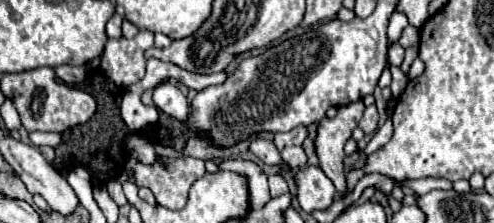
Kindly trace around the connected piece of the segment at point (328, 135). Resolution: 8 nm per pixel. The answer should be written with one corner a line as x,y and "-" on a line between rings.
363,101
349,103
337,111
335,121
329,121
327,117
319,123
315,149
319,155
319,167
323,173
333,181
337,187
339,199
345,199
349,193
345,171
343,171
343,159
345,159
345,141
351,137
351,131
357,127
359,117
363,115

